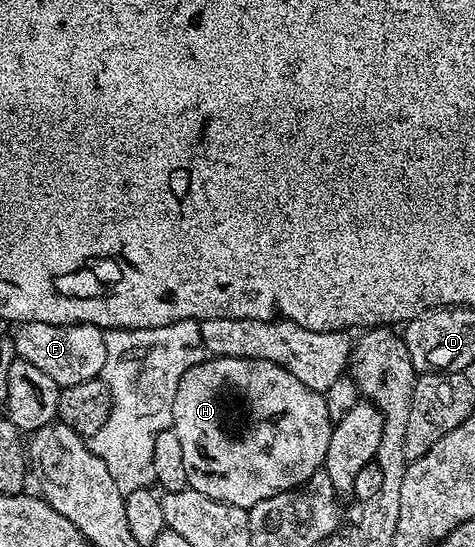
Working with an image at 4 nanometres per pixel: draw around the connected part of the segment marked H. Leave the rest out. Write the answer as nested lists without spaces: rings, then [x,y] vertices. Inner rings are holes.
[[[212,356],[205,358],[201,364],[195,364],[190,370],[186,370],[186,374],[182,374],[182,382],[178,382],[178,394],[174,398],[172,428],[178,434],[178,442],[182,442],[182,459],[186,461],[188,487],[198,490],[218,502],[249,509],[266,498],[274,498],[274,494],[299,489],[314,473],[323,469],[326,446],[330,446],[333,423],[334,421],[330,418],[330,410],[326,410],[323,395],[310,390],[310,386],[302,386],[302,382],[298,382],[298,378],[294,378],[294,374],[290,374],[290,370],[264,360]]]

